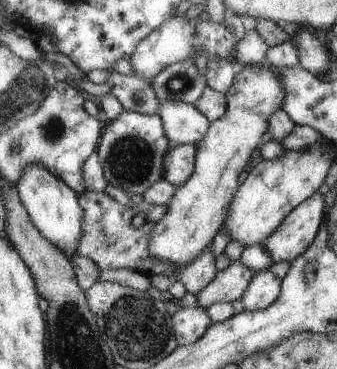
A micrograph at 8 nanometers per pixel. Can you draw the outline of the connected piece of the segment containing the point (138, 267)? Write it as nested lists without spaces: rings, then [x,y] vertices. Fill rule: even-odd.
[[[85,190],[79,196],[79,203],[85,210],[83,235],[79,242],[78,253],[90,257],[102,270],[118,270],[127,268],[149,275],[166,274],[171,278],[178,267],[171,262],[161,262],[149,253],[151,233],[156,223],[169,211],[169,204],[152,204],[143,200],[138,204],[121,205],[105,192]],[[145,212],[149,221],[143,227],[136,228],[133,220],[137,213]]]

